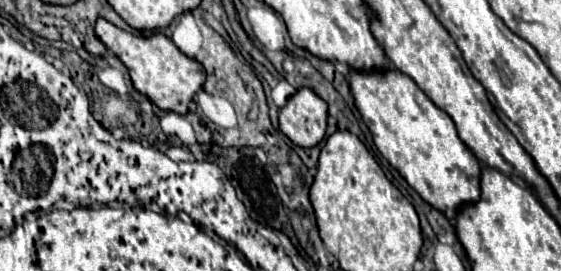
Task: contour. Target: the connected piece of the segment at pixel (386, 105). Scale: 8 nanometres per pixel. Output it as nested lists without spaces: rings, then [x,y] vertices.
[[[396,69],[388,71],[388,75],[356,75],[356,71],[352,71],[348,83],[378,151],[426,203],[442,213],[456,213],[480,201],[480,161],[458,137],[454,121],[440,111],[408,75]]]

